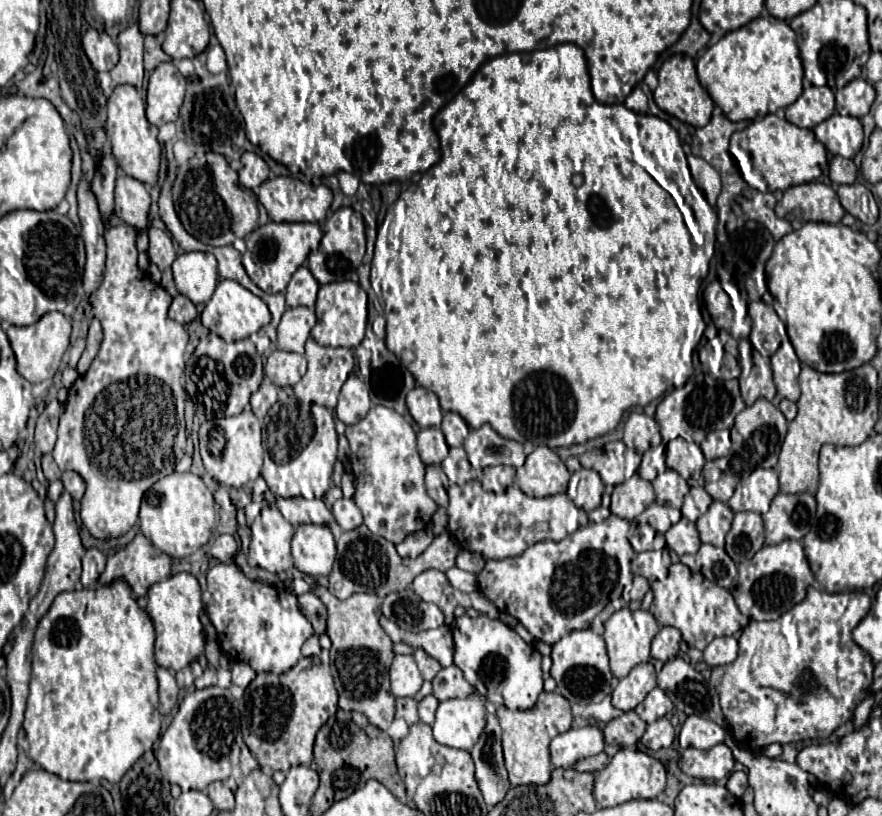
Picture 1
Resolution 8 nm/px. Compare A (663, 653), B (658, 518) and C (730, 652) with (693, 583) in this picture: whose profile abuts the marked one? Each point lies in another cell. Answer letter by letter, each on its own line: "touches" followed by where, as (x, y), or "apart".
A: touches (675, 628)
B: apart
C: touches (717, 637)

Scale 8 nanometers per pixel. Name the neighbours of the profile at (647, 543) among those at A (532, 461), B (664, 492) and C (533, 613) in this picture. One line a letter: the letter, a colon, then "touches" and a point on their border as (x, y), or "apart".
A: apart
B: apart
C: touches (629, 541)

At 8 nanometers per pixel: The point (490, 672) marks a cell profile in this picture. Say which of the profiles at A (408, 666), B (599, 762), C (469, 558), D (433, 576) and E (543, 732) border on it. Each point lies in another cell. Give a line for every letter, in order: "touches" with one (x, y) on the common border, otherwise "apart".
A: apart
B: apart
C: apart
D: touches (489, 617)
E: touches (521, 709)

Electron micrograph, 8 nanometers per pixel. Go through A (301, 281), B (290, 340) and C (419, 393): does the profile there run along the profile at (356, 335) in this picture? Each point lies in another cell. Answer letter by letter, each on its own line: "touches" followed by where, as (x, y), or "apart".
A: touches (316, 297)
B: touches (314, 324)
C: apart

